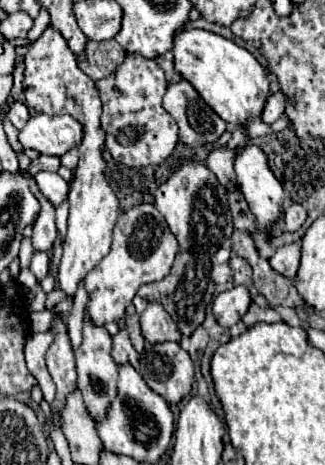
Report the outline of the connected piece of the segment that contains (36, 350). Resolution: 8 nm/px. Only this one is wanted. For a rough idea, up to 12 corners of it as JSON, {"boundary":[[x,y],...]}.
{"boundary":[[51,331],[27,335],[27,369],[37,379],[47,403],[55,383],[47,373],[45,351]]}

